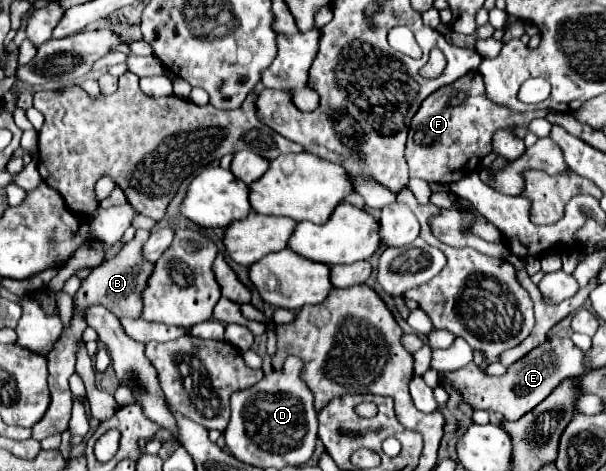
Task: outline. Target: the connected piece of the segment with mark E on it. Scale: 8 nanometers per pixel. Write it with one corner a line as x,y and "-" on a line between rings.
553,338
533,348
515,364
511,364
503,376
487,376
473,362
469,362
465,368
459,368
455,372
443,372
439,376
441,386
457,390
463,402
473,410
489,410
505,416
507,420
519,420
523,414
533,410
541,400
545,400
557,388
557,384
587,372
589,368
585,364
585,354
571,342
571,338

